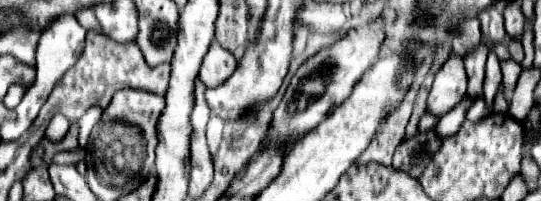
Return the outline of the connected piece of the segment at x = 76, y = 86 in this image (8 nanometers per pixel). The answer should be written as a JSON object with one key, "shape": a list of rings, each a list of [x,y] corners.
{"shape":[[[88,32],[86,36],[86,48],[84,54],[80,56],[80,60],[64,74],[64,78],[58,82],[56,90],[64,90],[64,96],[60,102],[60,106],[66,108],[64,102],[72,102],[72,104],[84,104],[84,112],[92,106],[98,106],[102,110],[108,108],[114,92],[122,90],[122,88],[140,88],[140,90],[148,90],[154,94],[164,96],[168,90],[168,74],[170,74],[170,66],[156,66],[150,68],[144,62],[144,56],[140,54],[140,48],[130,42],[130,52],[126,50],[128,44],[118,44],[112,42],[108,36],[100,36],[100,34],[92,34]]]}

